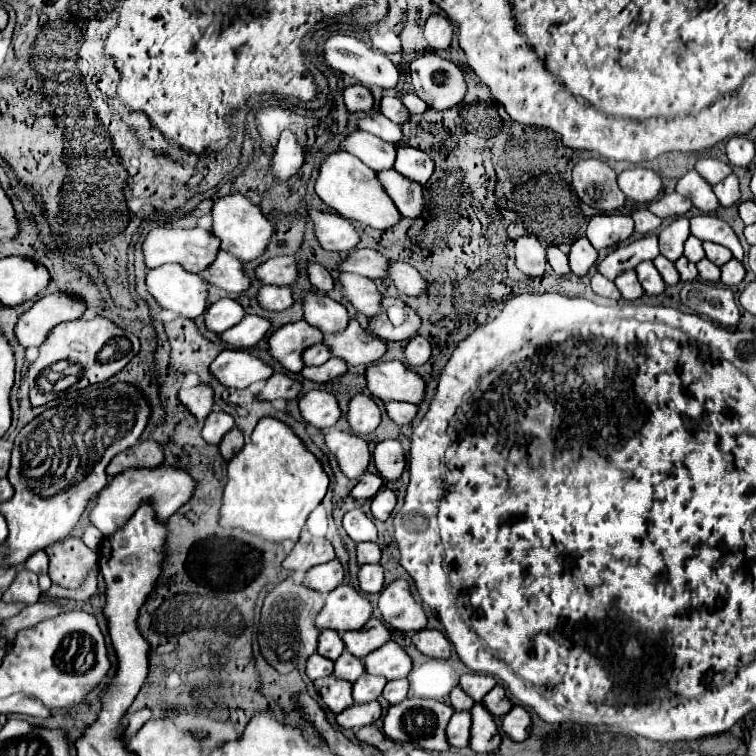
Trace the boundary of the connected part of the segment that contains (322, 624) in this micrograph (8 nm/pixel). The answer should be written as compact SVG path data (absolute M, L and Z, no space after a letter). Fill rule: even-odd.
M338 585L330 591L326 605L316 615L318 629L334 629L340 635L352 629L360 629L372 615L372 603L364 599L352 585Z

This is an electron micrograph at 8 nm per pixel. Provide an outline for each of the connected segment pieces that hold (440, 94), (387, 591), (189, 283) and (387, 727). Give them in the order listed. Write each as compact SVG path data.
M434 53L414 59L410 63L410 77L416 95L438 111L454 107L466 95L464 73L458 65Z
M396 579L382 589L378 609L382 619L398 631L420 631L426 627L426 613L422 605L414 601L404 579Z
M162 265L148 271L146 289L160 307L180 317L196 319L206 311L206 281L200 275L184 271L180 265Z
M404 699L402 703L390 705L388 713L384 717L384 735L398 743L410 743L418 745L424 751L446 751L446 725L452 717L454 709L448 703L434 701L434 699Z

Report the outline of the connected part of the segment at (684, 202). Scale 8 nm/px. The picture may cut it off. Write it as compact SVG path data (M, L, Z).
M678 193L662 195L660 199L656 199L656 201L652 201L652 203L648 205L648 209L650 209L654 215L658 215L660 219L684 215L684 213L690 211L690 207L692 207L692 203L690 203L686 197L678 195Z

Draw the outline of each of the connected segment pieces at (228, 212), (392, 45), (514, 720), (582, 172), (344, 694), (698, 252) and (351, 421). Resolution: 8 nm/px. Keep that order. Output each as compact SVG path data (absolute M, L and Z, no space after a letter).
M234 193L234 195L222 197L222 199L218 199L214 203L214 207L212 207L212 229L210 231L212 231L214 237L220 239L220 249L222 251L232 253L240 261L254 261L254 259L258 259L266 251L274 227L262 215L258 205L254 205L244 195Z
M384 31L384 33L376 33L370 39L370 45L386 55L390 53L400 53L400 37L392 31Z
M516 705L502 717L502 735L506 735L512 741L524 741L530 731L530 715L524 707Z
M602 159L578 161L572 169L572 187L586 205L598 211L610 213L620 209L626 201L616 185L614 169Z
M334 675L316 679L314 689L322 697L324 705L334 713L342 713L344 709L348 709L354 703L354 699L352 699L352 683L336 679Z
M688 237L688 241L684 243L684 257L692 263L698 263L700 259L704 259L704 247L702 247L702 241L696 239L696 237Z
M354 395L348 403L348 427L354 435L368 435L380 425L380 409L378 405L366 395Z

